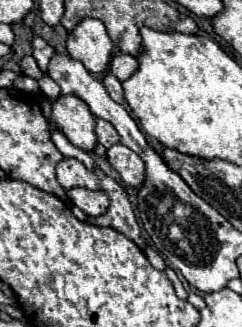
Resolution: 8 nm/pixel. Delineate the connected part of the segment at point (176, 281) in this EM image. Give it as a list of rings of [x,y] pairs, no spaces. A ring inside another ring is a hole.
[[[166,268],[164,270],[166,272],[166,276],[168,276],[168,280],[172,282],[172,286],[174,286],[174,290],[176,290],[176,294],[178,294],[178,298],[182,298],[182,300],[186,300],[186,290],[184,290],[184,286],[182,286],[182,282],[180,282],[180,278],[176,276],[176,272],[172,270],[172,268]]]

